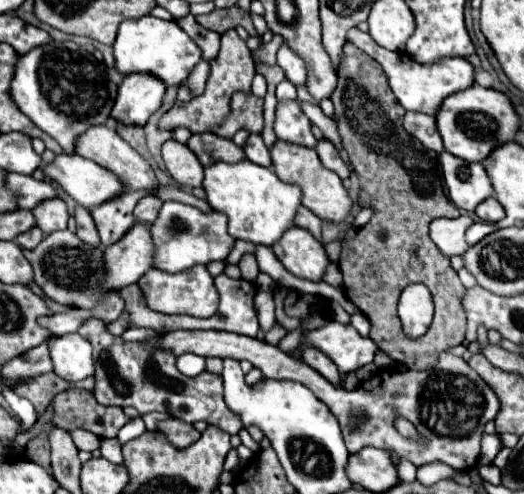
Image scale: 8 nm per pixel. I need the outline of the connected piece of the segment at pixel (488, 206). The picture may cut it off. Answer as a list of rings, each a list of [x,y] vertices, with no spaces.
[[[486,198],[484,202],[480,202],[476,206],[474,214],[484,222],[498,222],[504,218],[504,208],[500,206],[500,202],[496,198]]]

